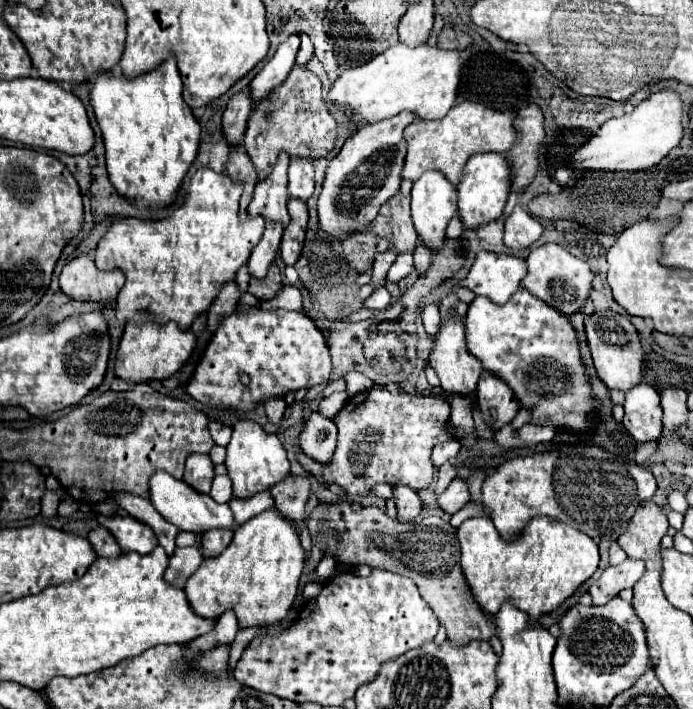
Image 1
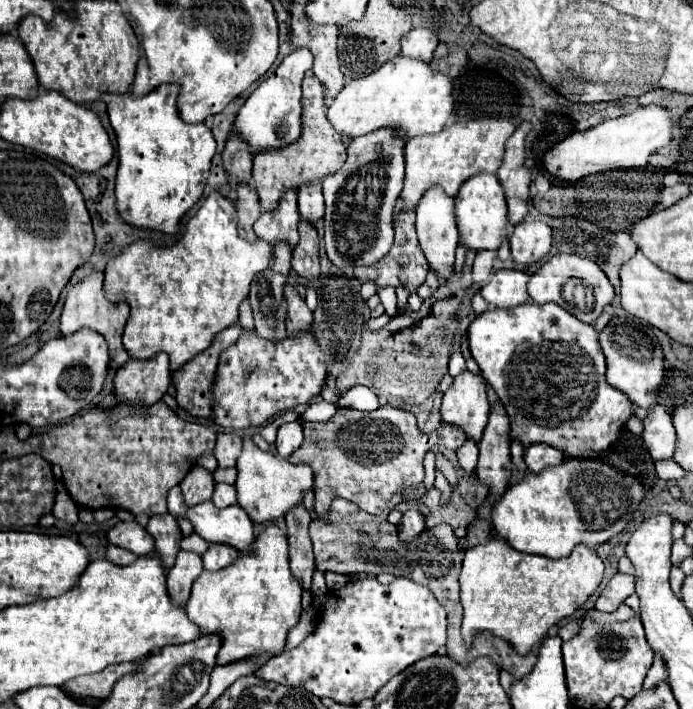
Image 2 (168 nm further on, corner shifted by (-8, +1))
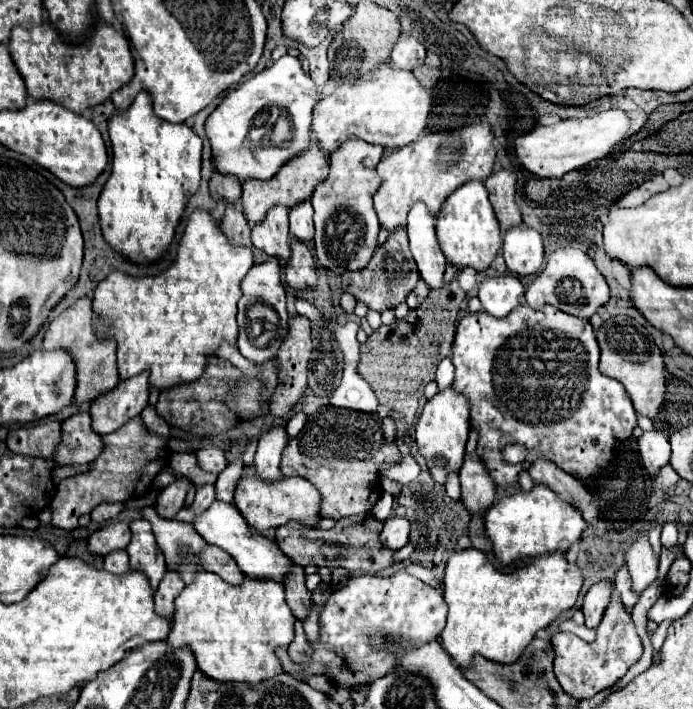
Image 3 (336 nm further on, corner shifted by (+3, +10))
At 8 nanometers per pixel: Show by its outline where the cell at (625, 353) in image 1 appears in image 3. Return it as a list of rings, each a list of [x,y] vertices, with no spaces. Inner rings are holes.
[[[612,316],[596,330],[596,338],[602,350],[600,372],[624,384],[638,414],[656,418],[666,394],[666,368],[662,352],[654,344],[654,340],[646,334],[646,328],[634,318]]]

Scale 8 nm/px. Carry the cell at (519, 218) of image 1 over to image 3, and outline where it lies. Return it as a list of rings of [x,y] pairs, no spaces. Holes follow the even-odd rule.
[[[514,226],[504,234],[502,254],[512,274],[520,278],[532,276],[544,264],[542,236],[528,226]]]

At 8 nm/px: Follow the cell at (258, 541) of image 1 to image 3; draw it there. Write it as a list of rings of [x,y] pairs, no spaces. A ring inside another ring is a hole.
[[[202,570],[176,598],[176,614],[166,642],[172,648],[192,648],[198,670],[210,680],[246,682],[256,688],[256,684],[284,672],[276,648],[288,648],[292,640],[294,616],[284,600],[282,584],[246,578],[244,584],[230,586],[216,574]]]

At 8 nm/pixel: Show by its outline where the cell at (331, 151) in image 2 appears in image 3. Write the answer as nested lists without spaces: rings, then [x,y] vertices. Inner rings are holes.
[[[312,142],[312,146],[308,148],[308,152],[304,152],[302,156],[290,160],[286,166],[280,168],[280,172],[270,178],[270,180],[248,180],[244,186],[242,186],[242,198],[240,198],[240,204],[242,204],[242,212],[248,220],[250,226],[254,224],[260,224],[268,210],[274,208],[274,206],[284,206],[284,208],[294,208],[296,204],[304,202],[304,200],[310,200],[314,188],[318,184],[322,184],[328,176],[328,158],[324,156],[324,152],[318,148],[316,142]]]

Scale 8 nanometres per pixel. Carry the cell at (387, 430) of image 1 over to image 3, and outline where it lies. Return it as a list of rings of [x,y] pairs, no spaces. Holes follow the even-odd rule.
[[[324,406],[312,416],[308,416],[306,426],[302,432],[296,436],[296,440],[290,440],[282,452],[282,474],[284,476],[300,476],[308,482],[312,482],[320,494],[322,494],[322,516],[324,518],[334,518],[340,520],[344,516],[354,516],[354,514],[368,514],[372,506],[378,502],[382,496],[382,486],[380,486],[380,476],[378,468],[380,464],[388,462],[394,464],[400,460],[400,450],[396,444],[396,426],[392,418],[378,418],[376,414],[362,414],[354,410],[344,410],[344,408],[334,408],[334,406]]]

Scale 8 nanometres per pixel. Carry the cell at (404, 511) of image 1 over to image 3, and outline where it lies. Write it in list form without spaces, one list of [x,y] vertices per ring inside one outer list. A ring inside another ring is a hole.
[[[390,516],[384,522],[384,530],[380,532],[380,542],[384,544],[384,548],[396,552],[408,542],[408,532],[410,532],[410,522],[406,518]]]

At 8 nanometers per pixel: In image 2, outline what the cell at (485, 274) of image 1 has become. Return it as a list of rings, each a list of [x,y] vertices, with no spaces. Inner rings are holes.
[[[499,269],[493,279],[481,287],[481,295],[483,299],[493,305],[493,307],[501,307],[501,309],[511,309],[517,307],[525,301],[529,301],[529,293],[527,293],[527,281],[529,281],[529,273],[525,271],[517,271],[517,269]]]

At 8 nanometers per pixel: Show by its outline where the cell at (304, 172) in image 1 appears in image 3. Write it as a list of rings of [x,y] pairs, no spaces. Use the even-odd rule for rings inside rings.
[[[306,200],[304,204],[298,204],[290,212],[290,234],[292,238],[308,244],[314,238],[314,224],[312,224],[312,204]]]

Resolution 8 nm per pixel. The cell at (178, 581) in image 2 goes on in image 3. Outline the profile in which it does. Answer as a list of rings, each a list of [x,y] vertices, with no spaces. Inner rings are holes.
[[[168,570],[168,572],[164,574],[164,578],[162,578],[162,582],[160,582],[156,594],[154,594],[156,614],[162,616],[162,618],[172,620],[174,610],[176,610],[174,600],[176,600],[176,596],[178,596],[182,590],[184,590],[184,582],[180,580],[178,572],[170,572],[170,570]]]

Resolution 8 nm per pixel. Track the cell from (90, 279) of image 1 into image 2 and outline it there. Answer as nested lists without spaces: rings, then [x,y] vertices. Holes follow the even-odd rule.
[[[93,271],[85,279],[81,279],[77,285],[73,285],[67,293],[63,313],[61,313],[61,333],[71,335],[81,327],[89,327],[97,333],[101,333],[107,343],[109,343],[109,353],[111,353],[111,365],[121,367],[127,361],[127,351],[123,351],[121,337],[123,337],[123,327],[129,317],[129,305],[125,301],[109,301],[103,289],[103,273]]]

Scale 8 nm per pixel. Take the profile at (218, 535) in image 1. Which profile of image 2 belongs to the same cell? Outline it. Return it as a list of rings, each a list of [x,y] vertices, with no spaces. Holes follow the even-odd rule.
[[[213,543],[213,545],[209,545],[207,553],[203,555],[203,567],[207,571],[223,569],[223,567],[231,565],[237,559],[237,555],[239,555],[239,551],[235,551],[235,547],[231,547],[231,545]]]

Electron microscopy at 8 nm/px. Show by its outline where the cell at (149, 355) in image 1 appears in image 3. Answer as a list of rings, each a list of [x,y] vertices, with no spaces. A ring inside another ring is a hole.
[[[148,372],[120,382],[112,392],[100,396],[90,406],[92,430],[100,436],[112,432],[138,416],[148,404]]]

